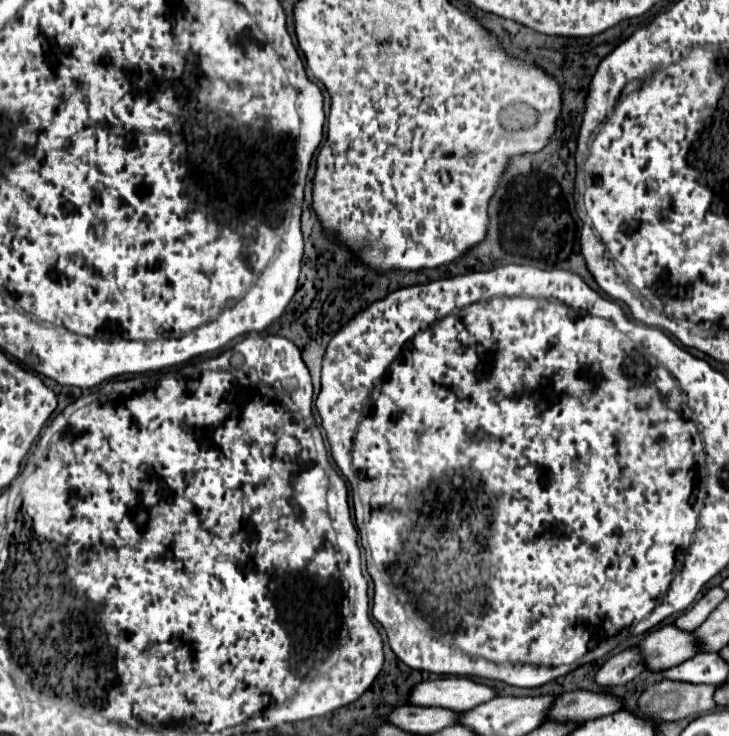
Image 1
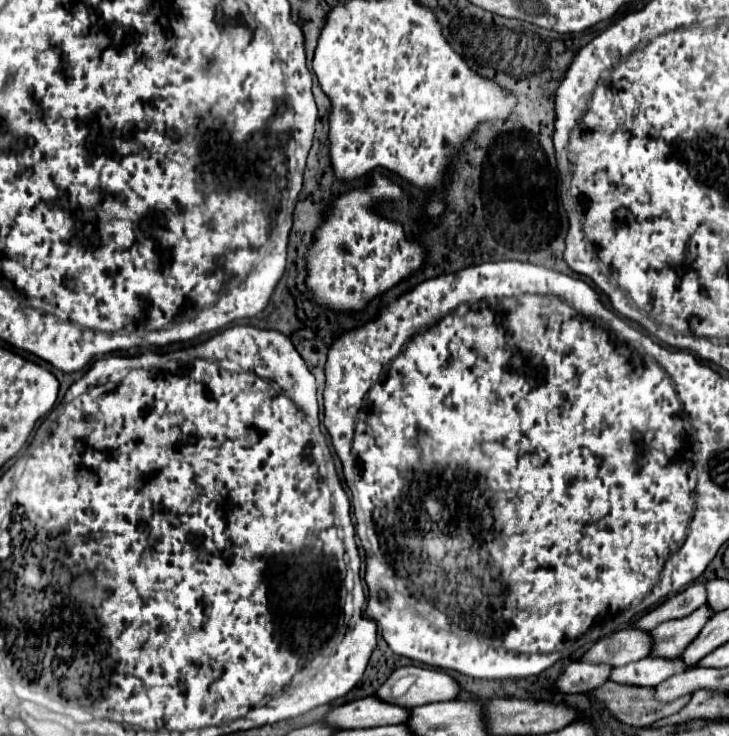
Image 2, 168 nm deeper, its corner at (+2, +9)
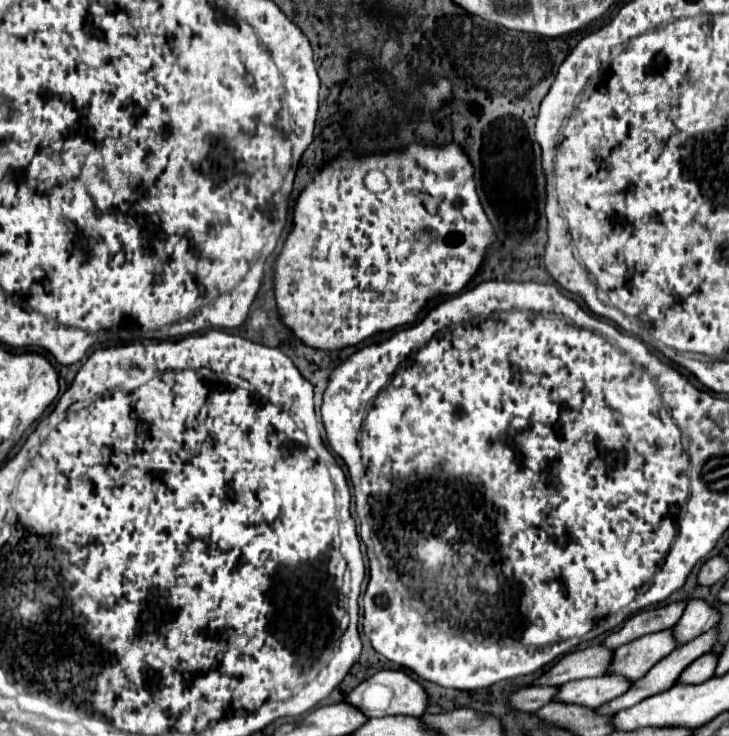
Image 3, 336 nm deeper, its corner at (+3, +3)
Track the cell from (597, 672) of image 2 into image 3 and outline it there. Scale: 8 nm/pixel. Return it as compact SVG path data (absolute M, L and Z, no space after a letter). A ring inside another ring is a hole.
M531 685L525 689L519 689L517 693L511 695L511 705L521 711L539 711L543 705L555 699L559 687L549 687L549 685Z

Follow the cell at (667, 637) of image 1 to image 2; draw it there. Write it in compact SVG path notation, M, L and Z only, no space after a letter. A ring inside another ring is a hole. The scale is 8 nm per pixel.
M628 627L628 629L616 631L600 641L596 641L580 657L580 661L594 663L594 665L604 663L604 665L618 667L618 665L626 665L626 663L640 661L640 659L648 657L650 649L652 649L650 635L640 631L640 629Z

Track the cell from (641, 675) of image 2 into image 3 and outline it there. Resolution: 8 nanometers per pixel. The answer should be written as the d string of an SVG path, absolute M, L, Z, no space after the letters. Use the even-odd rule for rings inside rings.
M617 673L603 675L601 679L577 679L577 681L569 681L569 683L561 685L555 701L599 707L601 703L607 703L607 701L623 695L625 691L629 691L631 685L633 685L633 681L629 681Z

